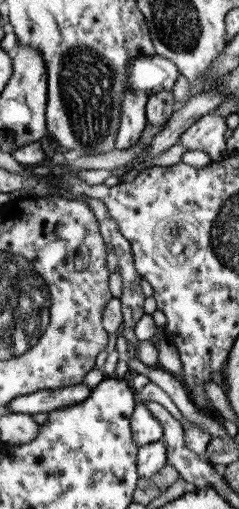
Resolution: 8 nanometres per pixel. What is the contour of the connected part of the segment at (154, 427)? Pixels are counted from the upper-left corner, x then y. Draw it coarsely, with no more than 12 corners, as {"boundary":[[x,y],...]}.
{"boundary":[[140,400],[130,427],[138,448],[164,437],[162,423]]}

